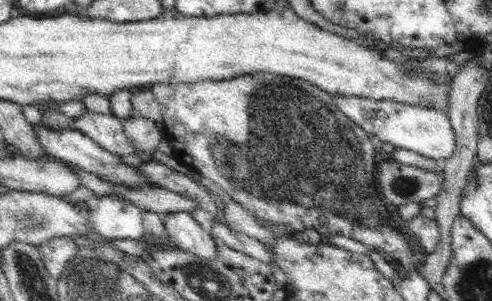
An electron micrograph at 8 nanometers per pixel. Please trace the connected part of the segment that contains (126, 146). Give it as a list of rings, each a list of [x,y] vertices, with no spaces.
[[[87,109],[78,118],[73,119],[73,125],[118,157],[134,155],[136,151],[124,133],[122,119],[114,114],[102,115]]]

